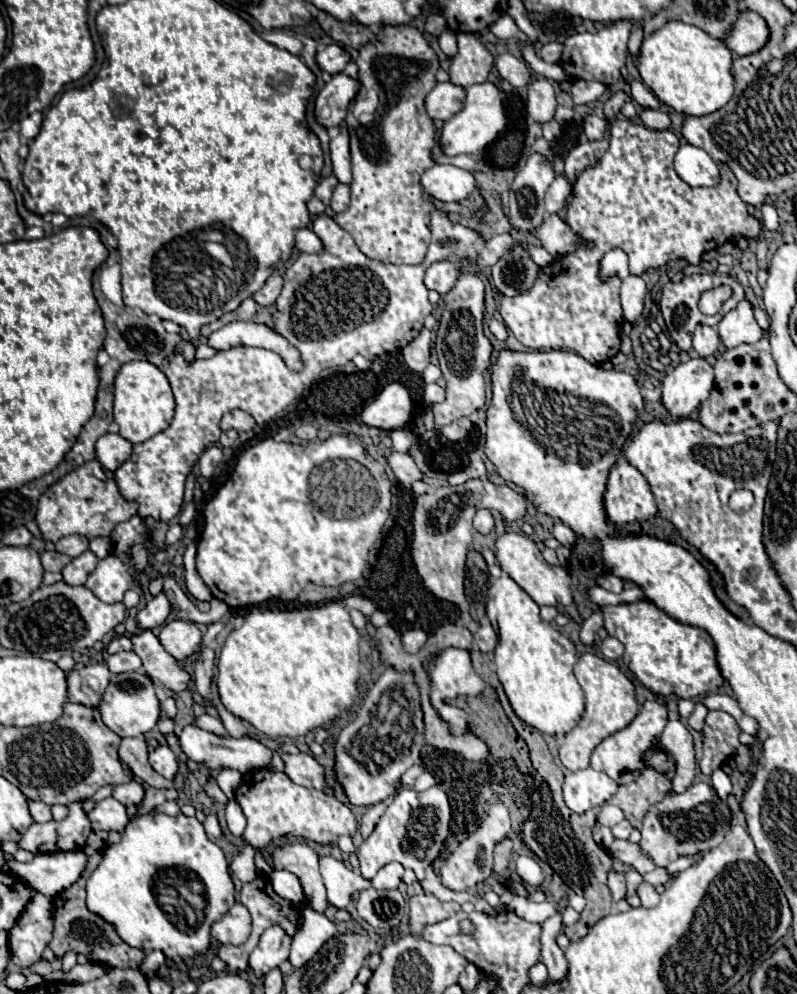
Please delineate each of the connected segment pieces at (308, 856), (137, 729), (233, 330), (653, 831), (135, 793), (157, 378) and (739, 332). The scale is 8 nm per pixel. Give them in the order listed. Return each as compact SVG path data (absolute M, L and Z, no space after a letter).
M290 843L274 851L276 869L286 869L294 873L306 895L306 903L316 913L324 913L328 907L326 887L322 883L322 875L318 871L318 855L306 843Z
M132 671L132 673L118 673L112 675L112 681L98 705L104 723L118 733L120 737L140 737L152 731L160 717L160 699L156 697L154 683L146 673Z
M254 321L228 323L226 327L210 333L208 345L214 349L232 349L246 345L262 347L278 353L292 371L302 371L304 367L300 351L266 323L254 323Z
M692 783L684 793L666 793L662 801L648 809L644 825L640 829L640 847L658 867L666 867L670 861L682 855L706 853L720 845L730 829L730 819L730 807L716 795L716 791L710 785Z
M136 781L126 783L126 785L116 785L114 791L112 791L112 797L118 799L120 803L124 803L124 805L140 803L142 797L144 797L144 787L140 783L136 783Z
M150 361L124 363L114 381L114 421L120 425L120 435L130 443L142 443L164 431L174 417L174 395L166 375Z
M742 299L736 309L724 315L724 319L718 323L718 333L722 343L730 347L738 347L742 343L756 343L762 339L764 331L758 327L750 301Z

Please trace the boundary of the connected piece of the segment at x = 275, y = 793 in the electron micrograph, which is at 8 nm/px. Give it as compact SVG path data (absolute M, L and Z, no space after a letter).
M254 769L242 777L242 783L236 789L236 801L242 807L248 825L242 833L242 839L254 847L256 857L256 873L262 877L270 875L270 865L262 855L262 849L280 837L302 837L320 845L338 845L340 835L352 837L358 831L356 817L340 803L336 797L330 797L316 789L306 789L296 785L286 773L272 769Z

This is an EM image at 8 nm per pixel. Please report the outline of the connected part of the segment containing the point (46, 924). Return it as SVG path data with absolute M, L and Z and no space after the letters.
M36 893L8 933L12 961L22 969L40 961L44 947L52 939L52 927L52 899L42 893Z

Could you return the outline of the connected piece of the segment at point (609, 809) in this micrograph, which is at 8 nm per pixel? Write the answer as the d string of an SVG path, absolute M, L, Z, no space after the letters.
M612 805L602 807L602 811L600 811L600 815L598 815L598 823L608 827L614 827L614 825L620 823L622 819L624 819L622 811L618 811L618 809L612 807Z

